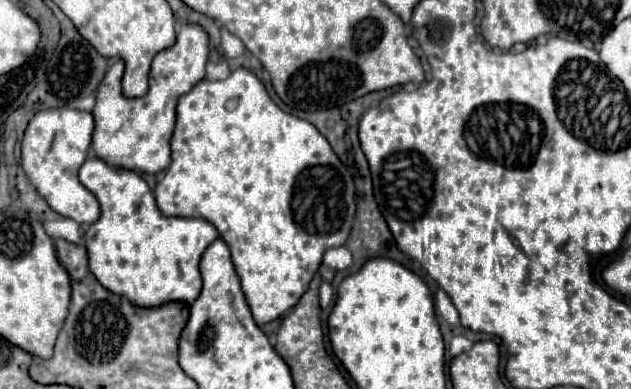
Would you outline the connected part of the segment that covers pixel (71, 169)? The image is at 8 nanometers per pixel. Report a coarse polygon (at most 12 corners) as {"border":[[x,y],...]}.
{"border":[[34,114],[22,170],[52,210],[80,224],[100,202],[78,180],[94,118]]}

